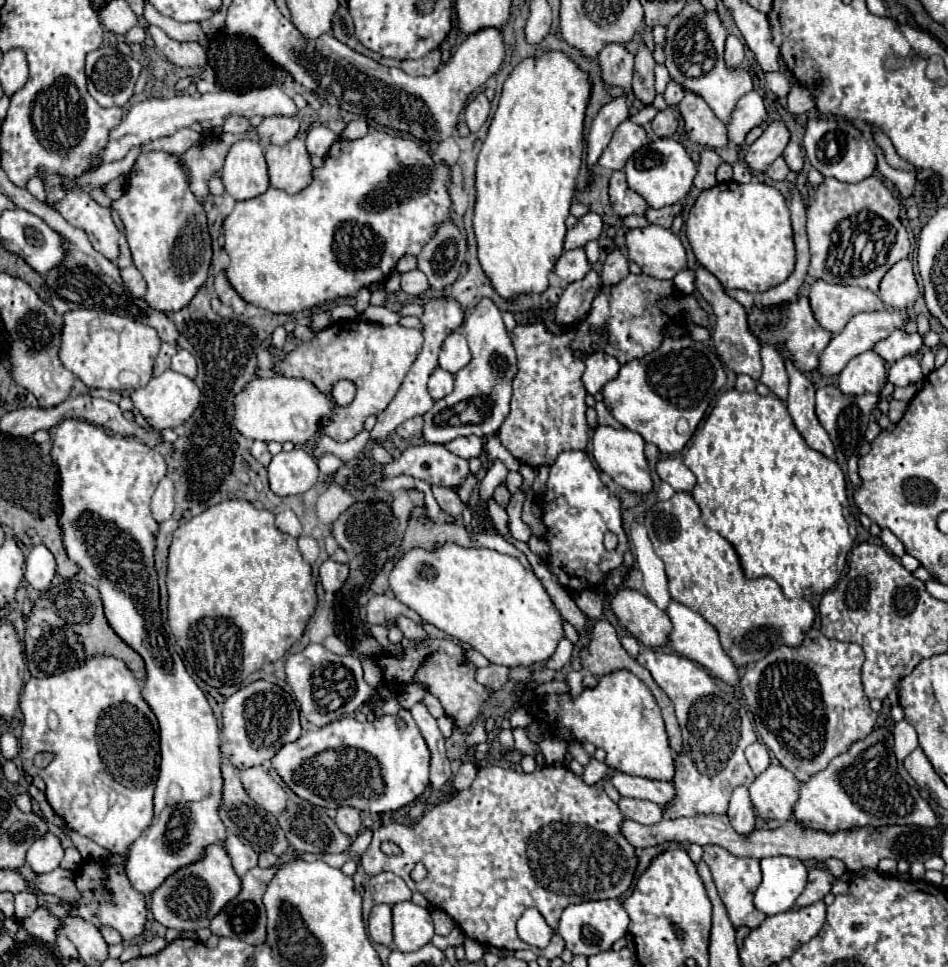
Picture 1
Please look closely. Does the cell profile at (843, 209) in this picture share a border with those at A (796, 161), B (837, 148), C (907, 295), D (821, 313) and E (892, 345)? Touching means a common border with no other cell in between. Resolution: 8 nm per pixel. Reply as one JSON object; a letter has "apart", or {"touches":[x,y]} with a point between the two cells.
{"A":"apart","B":{"touches":[849,182]},"C":{"touches":[889,269]},"D":{"touches":[846,284]},"E":"apart"}

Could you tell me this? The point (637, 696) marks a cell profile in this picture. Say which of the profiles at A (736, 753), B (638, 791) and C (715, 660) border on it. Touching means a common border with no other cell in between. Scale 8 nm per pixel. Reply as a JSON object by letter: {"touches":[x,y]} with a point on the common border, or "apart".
{"A":{"touches":[674,767]},"B":{"touches":[641,776]},"C":"apart"}

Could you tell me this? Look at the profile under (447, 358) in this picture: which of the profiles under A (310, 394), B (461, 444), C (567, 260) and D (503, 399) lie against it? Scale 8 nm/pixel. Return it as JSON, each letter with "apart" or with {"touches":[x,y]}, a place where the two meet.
{"A":"apart","B":"apart","C":"apart","D":{"touches":[469,349]}}

